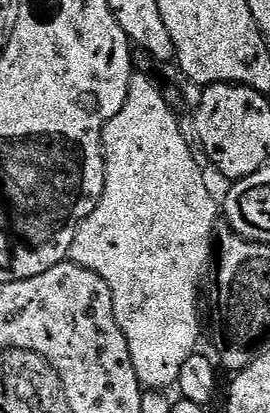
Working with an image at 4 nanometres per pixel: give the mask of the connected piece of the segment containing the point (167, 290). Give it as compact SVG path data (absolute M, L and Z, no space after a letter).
M131 75L128 98L120 114L107 122L102 132L102 156L106 159L104 194L70 247L69 259L73 263L104 278L112 294L114 317L132 354L136 378L146 390L173 389L184 362L199 351L198 287L212 264L214 233L220 220L219 201L214 201L181 127L160 90L148 78Z

